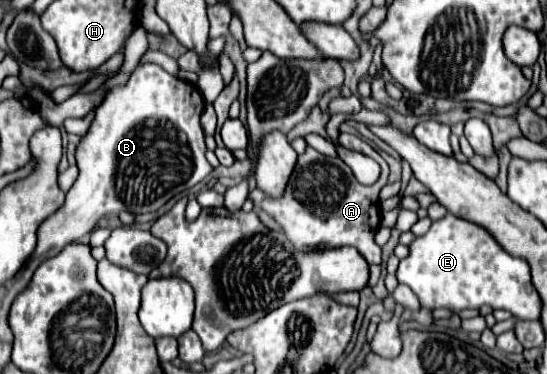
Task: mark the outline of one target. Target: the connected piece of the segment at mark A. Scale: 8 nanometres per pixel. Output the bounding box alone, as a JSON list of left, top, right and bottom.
[249,148,389,264]

